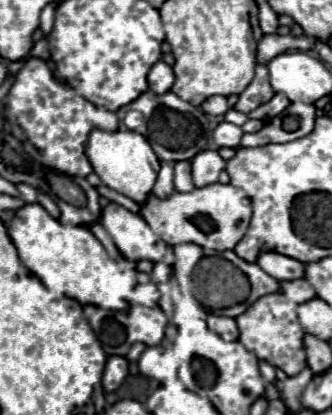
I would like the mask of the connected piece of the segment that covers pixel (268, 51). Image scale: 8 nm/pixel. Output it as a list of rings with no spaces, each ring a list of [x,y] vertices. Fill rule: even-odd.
[[[265,34],[259,42],[257,42],[257,62],[259,64],[267,64],[269,60],[273,60],[277,54],[283,54],[285,50],[309,50],[311,48],[311,38],[309,36],[279,36],[279,34]]]

